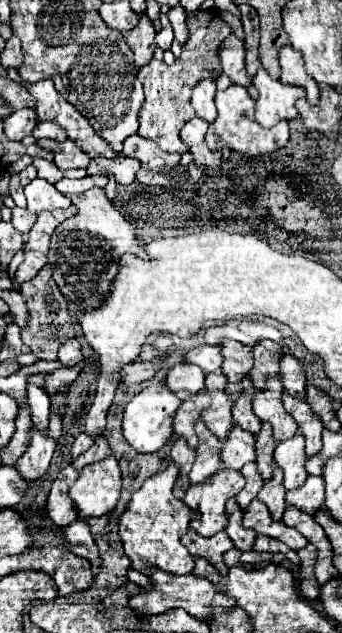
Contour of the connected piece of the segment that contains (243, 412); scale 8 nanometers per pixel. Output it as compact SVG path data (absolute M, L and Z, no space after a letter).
M244 391L238 397L238 401L236 401L234 409L232 409L232 415L234 415L234 423L238 427L242 427L244 431L250 431L252 435L256 431L260 431L260 427L262 427L262 421L256 419L256 415L252 413L252 395L248 391Z

